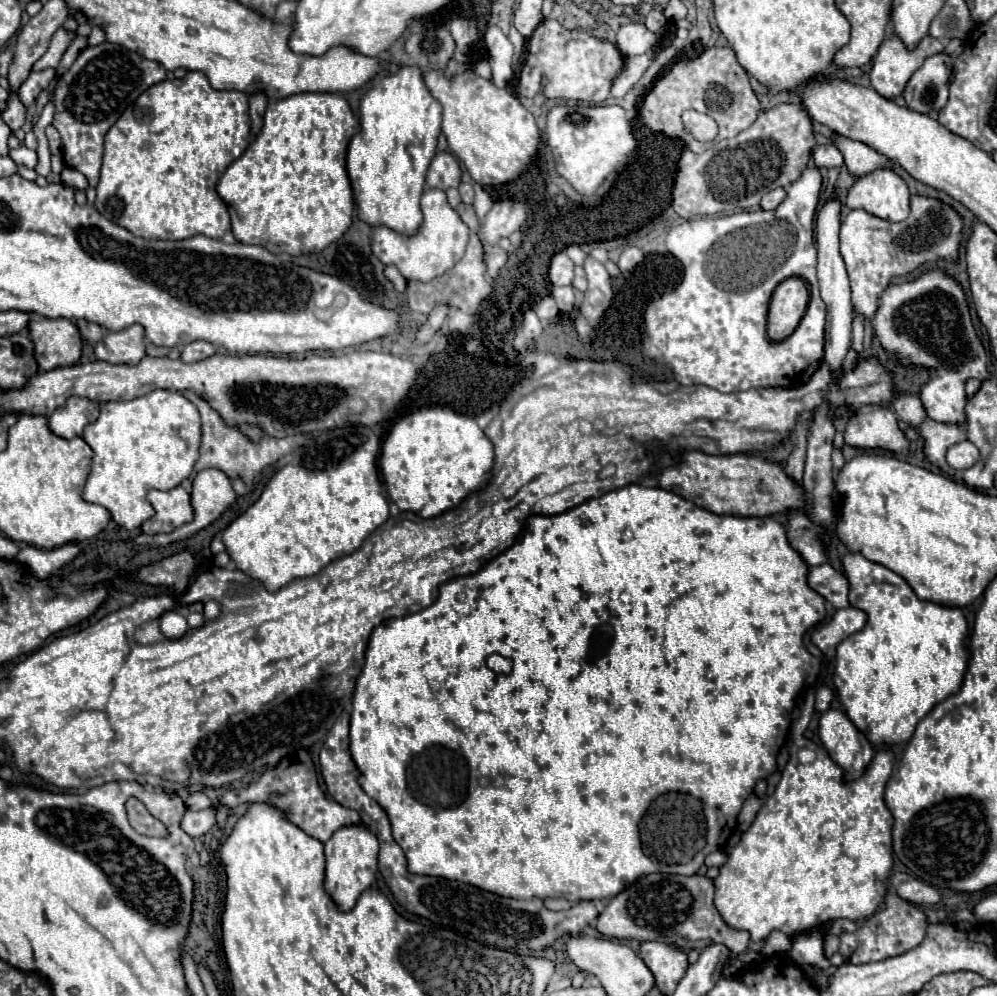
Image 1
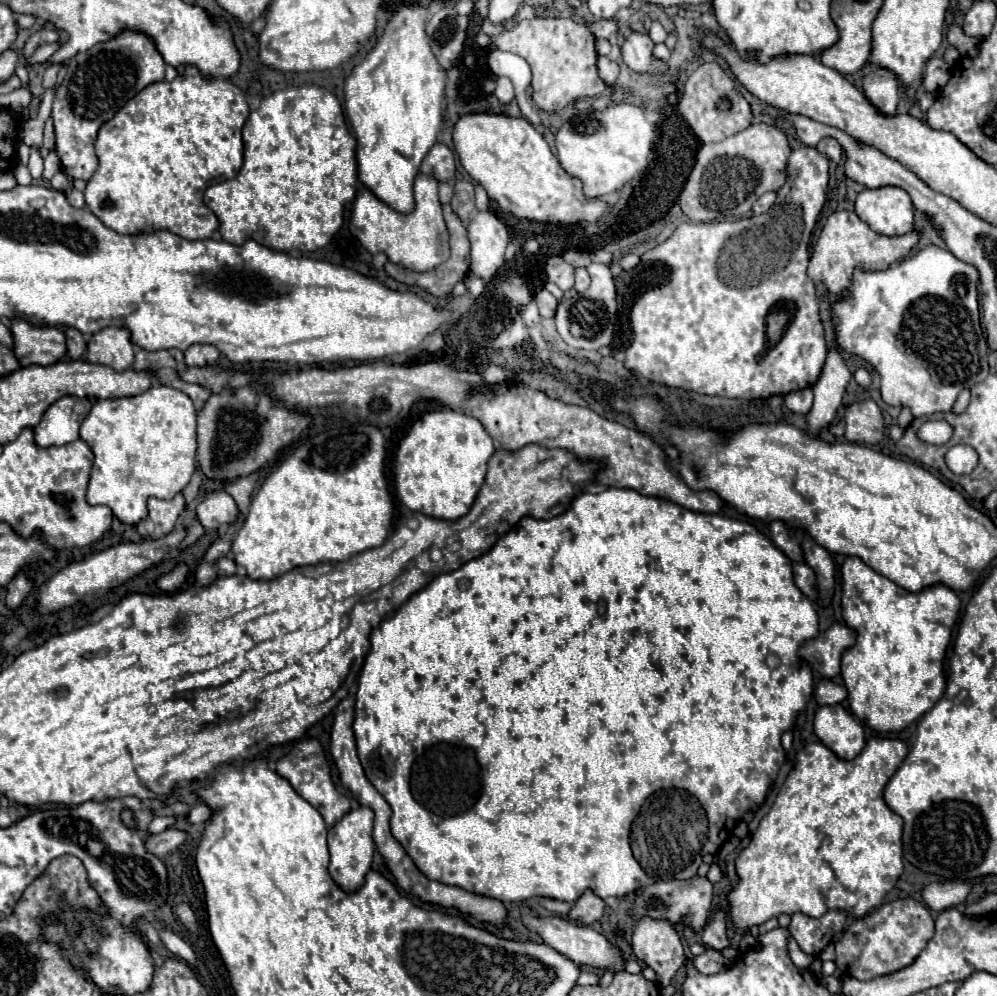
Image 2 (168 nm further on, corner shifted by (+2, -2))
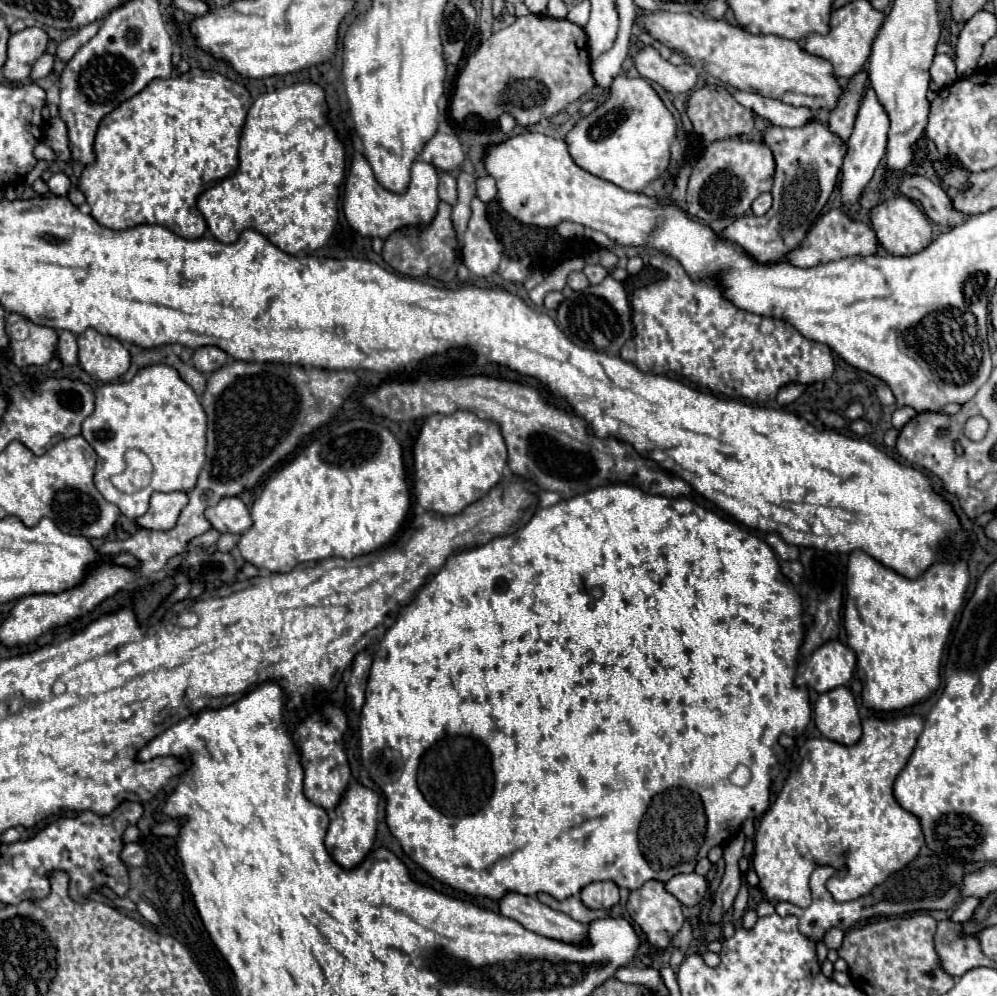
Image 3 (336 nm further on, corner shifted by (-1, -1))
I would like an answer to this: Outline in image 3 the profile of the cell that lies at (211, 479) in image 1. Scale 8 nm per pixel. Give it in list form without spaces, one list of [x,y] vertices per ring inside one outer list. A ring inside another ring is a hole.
[[[223,497],[217,505],[205,509],[205,519],[219,533],[243,533],[251,527],[251,515],[239,497]]]

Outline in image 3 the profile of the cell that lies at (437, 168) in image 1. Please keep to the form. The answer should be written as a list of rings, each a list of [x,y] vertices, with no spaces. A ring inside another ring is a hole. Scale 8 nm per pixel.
[[[437,131],[435,137],[427,141],[427,145],[423,147],[419,159],[435,165],[439,171],[449,173],[449,171],[455,171],[463,163],[465,153],[459,139],[453,133]]]

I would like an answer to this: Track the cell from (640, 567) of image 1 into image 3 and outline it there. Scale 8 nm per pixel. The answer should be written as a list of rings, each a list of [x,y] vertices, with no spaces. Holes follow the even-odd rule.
[[[605,485],[597,487],[585,495],[571,497],[567,501],[561,501],[547,509],[537,509],[533,519],[519,529],[515,535],[507,537],[495,537],[487,545],[481,545],[471,551],[463,551],[459,555],[453,555],[447,559],[445,567],[425,585],[419,589],[417,597],[403,607],[401,615],[393,623],[393,627],[387,629],[383,639],[379,641],[379,651],[373,655],[373,665],[367,681],[365,691],[365,705],[361,711],[361,723],[359,723],[359,751],[361,751],[361,763],[367,773],[371,773],[373,779],[373,761],[375,761],[375,783],[381,787],[387,799],[387,815],[385,821],[389,825],[389,831],[399,839],[403,851],[421,865],[427,873],[431,873],[435,879],[451,885],[453,889],[465,891],[469,895],[483,895],[489,899],[501,899],[507,893],[521,893],[521,895],[537,895],[537,893],[549,893],[551,897],[563,901],[571,895],[579,895],[581,889],[595,881],[613,881],[619,889],[639,889],[645,881],[661,881],[665,883],[677,873],[691,873],[695,871],[695,865],[701,857],[707,855],[707,851],[715,845],[725,843],[731,839],[745,819],[757,819],[761,817],[769,807],[769,785],[773,777],[783,769],[787,763],[787,753],[779,745],[779,735],[801,735],[811,719],[811,703],[809,703],[809,687],[797,687],[795,675],[799,671],[799,653],[801,643],[805,639],[805,631],[811,627],[813,617],[803,611],[801,597],[795,589],[795,585],[781,573],[777,555],[773,549],[753,535],[747,527],[727,521],[719,517],[713,511],[707,511],[705,507],[697,505],[691,499],[669,499],[663,495],[649,495],[643,493],[637,487],[629,485]],[[381,755],[386,762],[391,762],[391,777],[387,781],[381,779]],[[423,755],[455,755],[455,757],[423,757]]]

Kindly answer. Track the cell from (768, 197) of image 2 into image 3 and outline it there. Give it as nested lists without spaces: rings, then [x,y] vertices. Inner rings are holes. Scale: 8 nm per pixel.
[[[761,193],[755,201],[753,201],[753,213],[755,215],[765,215],[767,211],[769,211],[769,207],[771,207],[771,201],[773,201],[773,197],[769,195],[769,193]]]

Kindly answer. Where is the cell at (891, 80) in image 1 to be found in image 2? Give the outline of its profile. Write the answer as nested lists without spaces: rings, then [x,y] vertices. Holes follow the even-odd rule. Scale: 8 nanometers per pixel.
[[[872,70],[868,76],[864,76],[862,84],[864,96],[868,102],[884,116],[894,116],[898,102],[900,102],[900,84],[896,76],[888,70]]]

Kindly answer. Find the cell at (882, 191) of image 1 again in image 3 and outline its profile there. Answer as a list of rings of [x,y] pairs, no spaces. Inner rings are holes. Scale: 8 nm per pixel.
[[[891,197],[887,201],[881,201],[877,207],[869,211],[869,219],[873,231],[877,233],[879,243],[883,245],[883,249],[887,249],[893,255],[913,255],[923,247],[927,247],[931,241],[931,225],[927,217],[907,197]]]

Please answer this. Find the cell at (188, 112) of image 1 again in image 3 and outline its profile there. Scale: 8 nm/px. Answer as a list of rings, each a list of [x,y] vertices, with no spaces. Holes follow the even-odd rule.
[[[189,69],[179,77],[153,79],[141,93],[123,101],[99,123],[95,137],[97,161],[85,167],[80,177],[78,187],[85,193],[95,221],[109,229],[157,223],[185,239],[203,237],[207,223],[197,209],[197,197],[239,167],[239,137],[249,107],[251,97],[243,85],[201,69]]]

